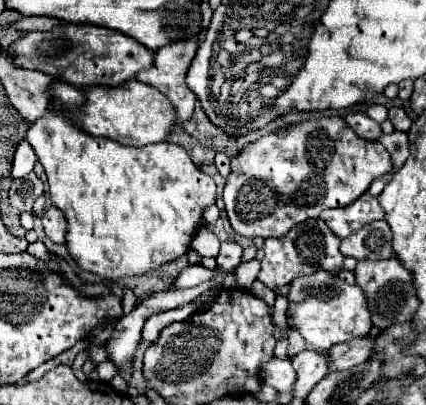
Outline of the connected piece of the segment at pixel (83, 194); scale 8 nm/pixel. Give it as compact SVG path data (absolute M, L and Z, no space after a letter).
M48 110L46 116L28 128L26 140L44 166L52 204L64 214L68 222L68 254L82 270L98 274L104 280L140 276L158 270L160 266L188 252L190 240L202 224L202 210L216 202L214 180L196 168L186 150L178 144L158 142L144 148L122 146L114 140L94 138L86 132L80 132L80 128L72 126L66 114L56 116L52 110Z

